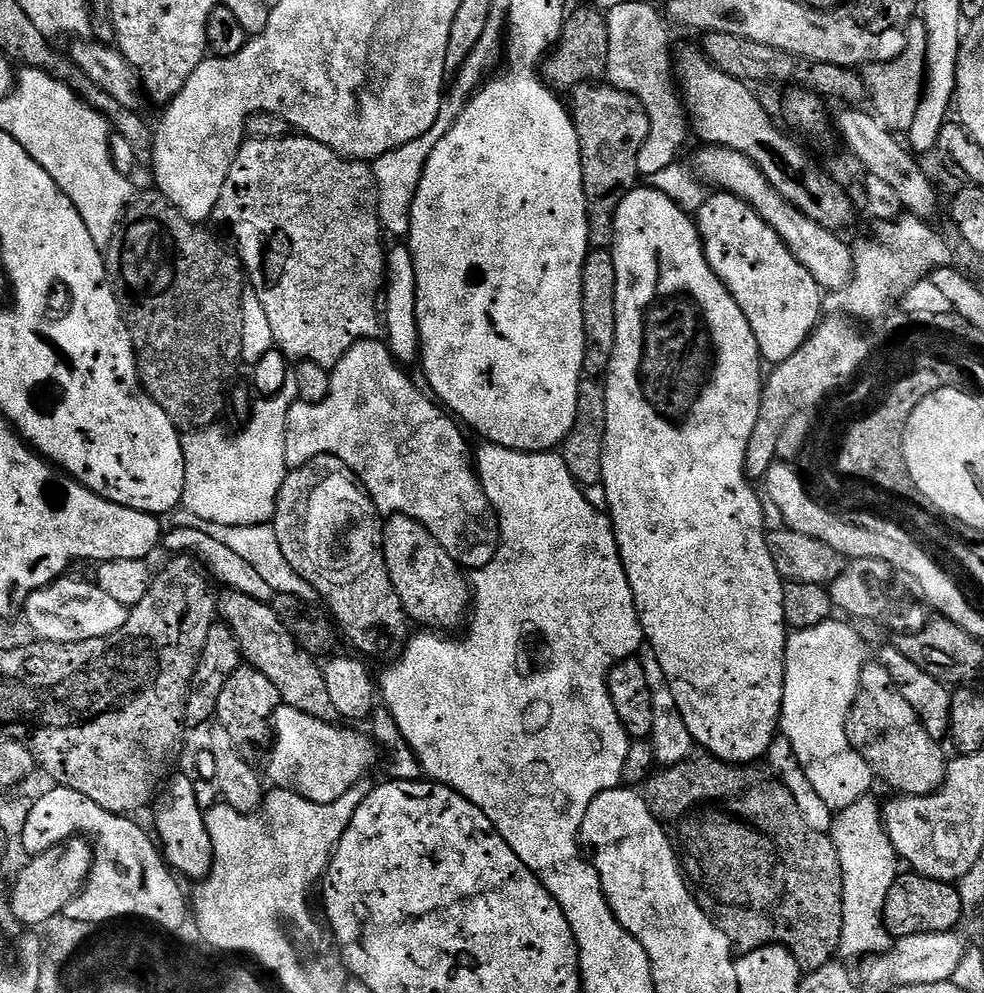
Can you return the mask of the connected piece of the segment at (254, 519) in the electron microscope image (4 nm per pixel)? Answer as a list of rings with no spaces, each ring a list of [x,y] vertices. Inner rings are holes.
[[[295,367],[286,372],[282,390],[274,396],[261,397],[253,403],[250,410],[250,422],[236,437],[228,436],[220,424],[204,428],[202,431],[186,432],[181,435],[183,464],[186,466],[186,486],[183,490],[181,505],[185,511],[214,522],[215,525],[248,526],[268,524],[276,514],[276,504],[282,482],[289,474],[285,456],[286,422],[289,412],[300,400],[298,394],[298,376]]]

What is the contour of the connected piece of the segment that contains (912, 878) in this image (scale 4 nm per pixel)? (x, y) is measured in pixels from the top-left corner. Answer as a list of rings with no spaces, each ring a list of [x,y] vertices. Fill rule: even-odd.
[[[915,874],[907,875],[897,875],[894,886],[890,886],[890,894],[886,894],[884,926],[888,929],[888,935],[899,938],[914,934],[953,931],[957,927],[955,924],[963,918],[966,911],[959,887],[956,884],[938,882],[934,878]]]

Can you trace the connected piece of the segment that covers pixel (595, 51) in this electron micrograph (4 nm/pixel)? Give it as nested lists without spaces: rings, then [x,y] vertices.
[[[595,6],[574,12],[565,19],[564,35],[542,65],[544,83],[560,94],[571,93],[580,84],[603,81],[608,74],[610,30],[607,15]]]

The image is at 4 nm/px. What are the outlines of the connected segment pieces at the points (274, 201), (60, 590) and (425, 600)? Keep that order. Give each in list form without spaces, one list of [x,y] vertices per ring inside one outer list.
[[[300,134],[304,136],[284,136],[274,140],[254,140],[251,138],[245,139],[244,145],[238,150],[238,158],[234,158],[234,166],[230,166],[230,174],[226,178],[226,186],[222,186],[222,194],[215,197],[214,204],[216,209],[213,210],[212,216],[220,224],[225,224],[228,227],[230,235],[236,239],[235,251],[240,257],[240,263],[246,273],[246,280],[253,284],[254,288],[258,292],[259,301],[262,302],[262,307],[266,310],[266,315],[270,318],[270,325],[273,331],[273,338],[275,340],[275,347],[284,354],[284,356],[291,358],[293,361],[299,362],[301,360],[309,360],[315,364],[320,364],[323,368],[331,369],[344,355],[354,347],[359,340],[375,340],[381,335],[382,332],[382,289],[386,284],[386,244],[380,241],[382,237],[382,229],[380,226],[380,211],[376,205],[376,179],[372,173],[371,167],[367,163],[359,160],[353,160],[351,158],[345,158],[340,153],[335,152],[334,149],[329,148],[327,144],[324,144],[320,139],[310,137],[308,134]]]
[[[61,578],[38,589],[22,609],[23,619],[28,619],[33,637],[50,642],[82,642],[90,638],[102,638],[122,630],[128,621],[129,609],[122,602],[110,598],[94,582]]]
[[[392,514],[387,517],[382,528],[384,534],[384,557],[398,590],[398,598],[404,607],[404,615],[409,621],[417,620],[428,630],[448,630],[465,623],[472,604],[472,589],[465,569],[456,563],[434,537],[409,516]]]

